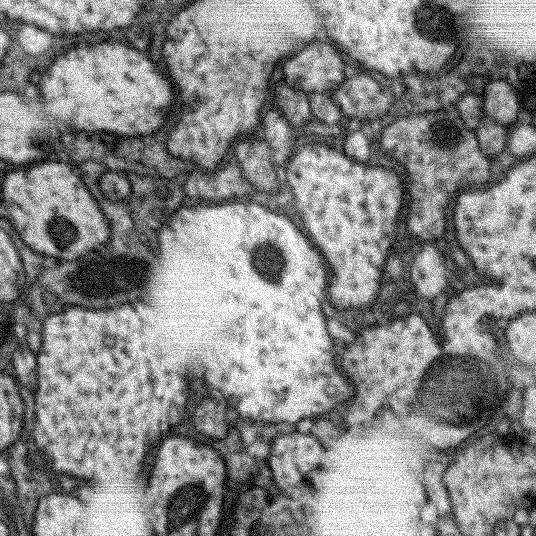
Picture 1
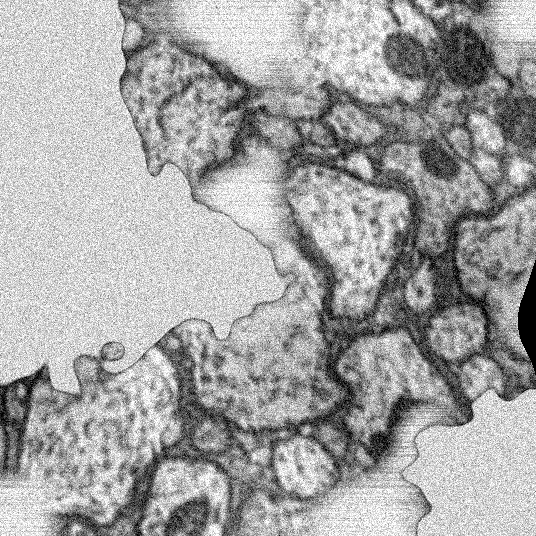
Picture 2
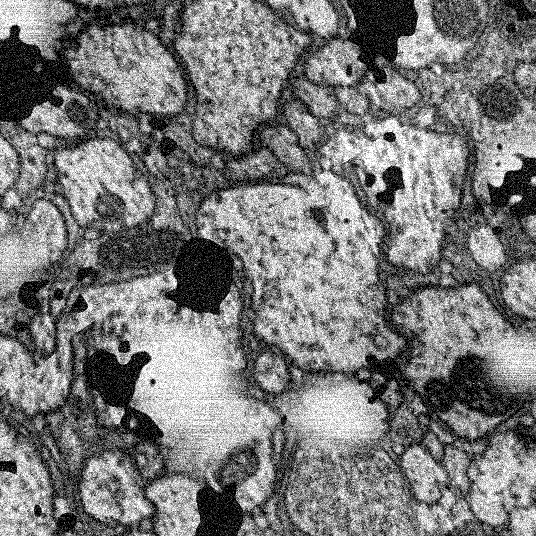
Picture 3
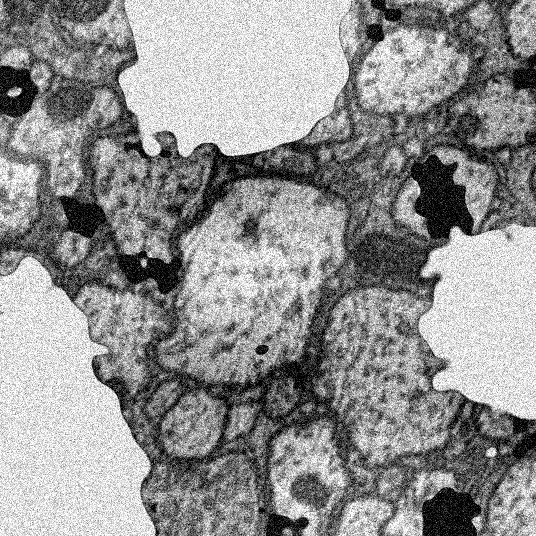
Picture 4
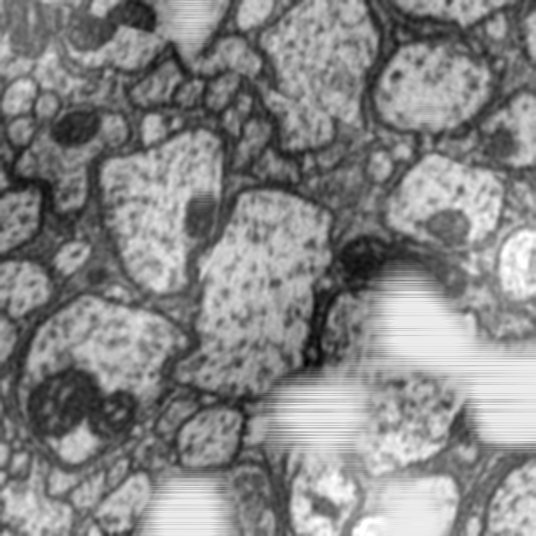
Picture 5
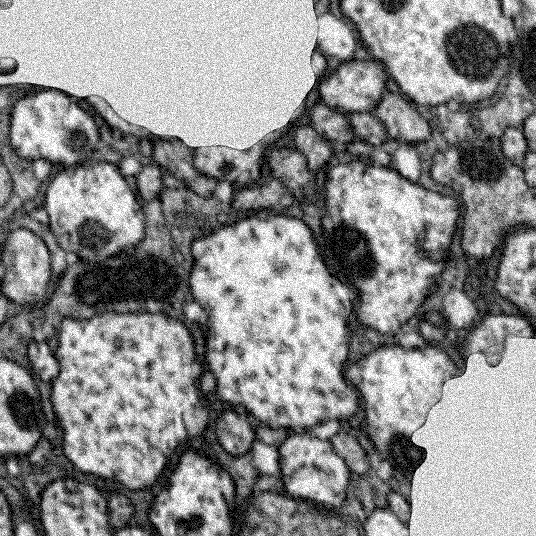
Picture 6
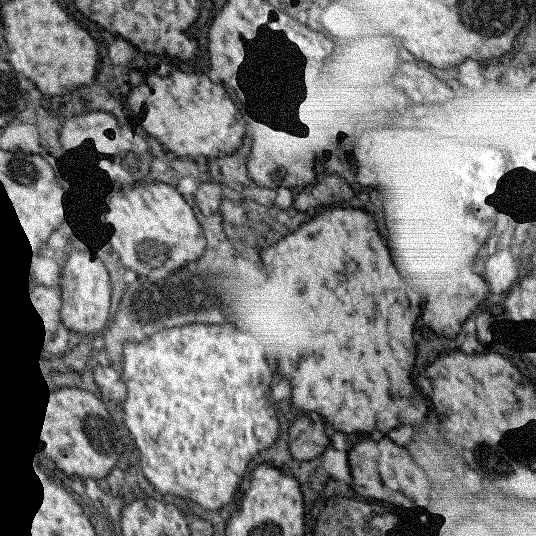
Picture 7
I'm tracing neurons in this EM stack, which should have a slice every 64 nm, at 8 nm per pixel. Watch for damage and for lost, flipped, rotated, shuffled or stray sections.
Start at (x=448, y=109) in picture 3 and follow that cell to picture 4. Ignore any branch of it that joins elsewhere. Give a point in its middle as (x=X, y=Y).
(x=56, y=125)

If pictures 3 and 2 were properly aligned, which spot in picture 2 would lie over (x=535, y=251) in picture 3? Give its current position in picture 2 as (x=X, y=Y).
(x=461, y=296)

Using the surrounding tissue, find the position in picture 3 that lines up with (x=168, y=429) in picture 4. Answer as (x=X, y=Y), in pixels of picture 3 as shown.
(x=378, y=418)

